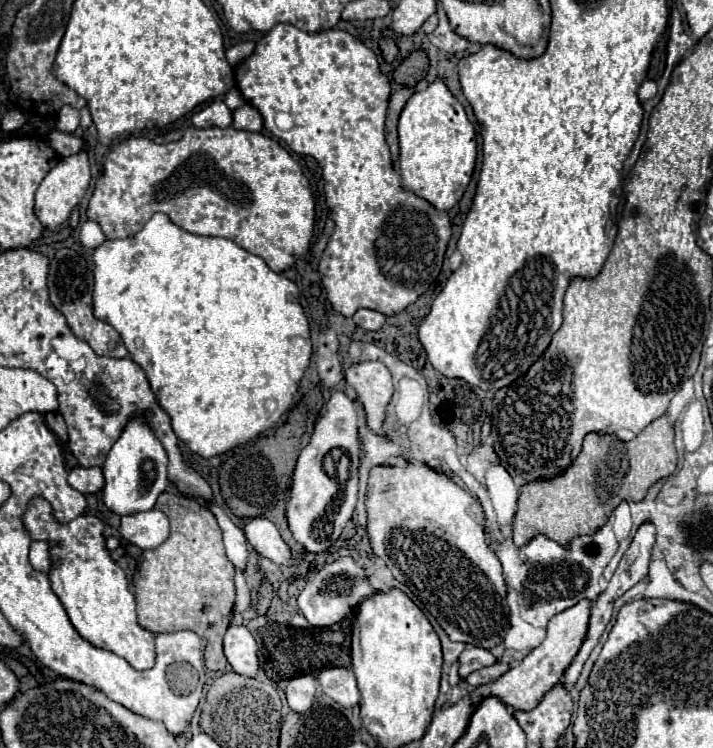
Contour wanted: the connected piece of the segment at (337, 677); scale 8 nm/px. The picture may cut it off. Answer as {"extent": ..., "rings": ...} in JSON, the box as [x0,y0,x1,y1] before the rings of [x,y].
{"extent":[318,668,360,706],"rings":[[[324,668],[318,674],[318,682],[324,694],[342,706],[356,706],[360,702],[360,692],[356,686],[356,676],[346,668]]]}

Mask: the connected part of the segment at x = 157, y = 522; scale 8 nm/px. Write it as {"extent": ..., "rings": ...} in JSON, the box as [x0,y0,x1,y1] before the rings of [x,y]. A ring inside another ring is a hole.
{"extent":[118,510,170,548],"rings":[[[160,510],[134,512],[128,516],[122,516],[122,524],[118,530],[128,542],[140,548],[156,548],[170,534],[168,516]]]}

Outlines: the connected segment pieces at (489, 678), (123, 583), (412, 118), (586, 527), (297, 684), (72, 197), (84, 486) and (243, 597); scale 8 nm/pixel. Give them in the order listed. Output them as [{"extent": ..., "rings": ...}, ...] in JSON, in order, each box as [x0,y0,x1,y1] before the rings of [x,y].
[{"extent":[466,662,510,688],"rings":[[[496,662],[494,666],[486,666],[486,668],[474,670],[474,672],[466,678],[466,682],[468,682],[472,688],[482,686],[482,684],[490,684],[490,682],[494,682],[496,678],[500,678],[508,668],[510,668],[510,666],[504,664],[504,662]]]},{"extent":[24,498,156,670],"rings":[[[34,498],[24,514],[24,524],[32,532],[32,540],[48,540],[54,544],[54,566],[48,578],[76,632],[92,646],[124,658],[134,670],[152,668],[156,662],[154,634],[136,622],[134,594],[128,588],[124,570],[112,562],[106,550],[104,523],[96,516],[78,516],[70,524],[54,522],[50,504],[44,498]]]},{"extent":[397,80,476,210],"rings":[[[434,80],[432,84],[428,84],[426,90],[414,92],[408,98],[400,114],[397,130],[399,137],[398,172],[402,176],[402,188],[428,200],[438,210],[454,208],[458,200],[462,198],[470,182],[470,176],[474,172],[474,164],[476,164],[476,142],[474,142],[476,132],[464,112],[464,106],[450,94],[450,90],[446,88],[442,80]]]},{"extent":[514,414,676,546],"rings":[[[668,414],[654,420],[630,442],[620,442],[616,434],[588,432],[580,454],[566,470],[552,480],[534,480],[520,488],[518,510],[514,514],[514,544],[524,546],[538,532],[564,546],[578,534],[592,534],[622,500],[642,500],[654,482],[672,474],[676,460],[674,426]]]},{"extent":[284,674,316,714],"rings":[[[312,674],[296,676],[296,678],[288,680],[288,686],[286,686],[284,692],[286,692],[290,708],[294,712],[302,714],[302,712],[306,712],[312,706],[314,692],[316,692],[316,680],[314,680]]]},{"extent":[36,150,90,230],"rings":[[[80,150],[78,154],[72,154],[68,158],[62,158],[44,176],[44,180],[40,182],[40,186],[36,190],[36,216],[38,216],[38,220],[50,230],[60,226],[64,220],[68,220],[72,208],[84,198],[88,186],[90,186],[90,162],[88,162],[86,150]]]},{"extent":[68,466,104,494],"rings":[[[78,466],[78,468],[74,468],[70,472],[68,484],[72,488],[76,488],[78,492],[82,492],[82,494],[94,494],[94,492],[102,490],[102,486],[104,486],[104,474],[102,474],[102,470],[98,466],[94,466],[94,468],[82,468],[82,466]]]},{"extent":[234,570,250,612],"rings":[[[236,570],[236,604],[234,612],[244,612],[250,606],[250,590],[246,586],[246,580],[240,570]]]}]

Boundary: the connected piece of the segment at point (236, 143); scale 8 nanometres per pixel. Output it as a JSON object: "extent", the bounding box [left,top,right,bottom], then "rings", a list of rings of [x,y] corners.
{"extent":[86,126,316,272],"rings":[[[232,126],[228,128],[186,128],[184,136],[178,140],[178,142],[170,142],[170,144],[156,144],[148,138],[128,138],[124,142],[120,142],[118,146],[114,146],[106,160],[104,160],[104,166],[100,170],[100,176],[96,180],[96,186],[94,186],[94,194],[88,202],[88,208],[86,208],[86,218],[92,220],[92,222],[98,222],[104,236],[108,240],[118,240],[118,238],[128,238],[128,236],[134,236],[136,232],[142,230],[142,226],[150,220],[152,214],[156,212],[162,212],[170,218],[170,222],[174,222],[176,226],[180,226],[182,230],[190,232],[190,234],[198,234],[198,236],[222,236],[222,238],[230,238],[234,240],[238,246],[242,246],[244,250],[252,252],[252,254],[258,254],[266,260],[266,264],[274,270],[274,272],[284,272],[288,270],[298,258],[302,258],[308,248],[310,248],[310,238],[312,238],[312,232],[314,232],[314,218],[316,218],[316,210],[314,210],[314,196],[312,192],[306,188],[304,184],[304,174],[302,174],[302,168],[300,164],[290,156],[288,150],[284,150],[280,146],[280,142],[276,138],[270,138],[266,134],[260,134],[260,132],[248,132],[248,130],[236,130]]]}

